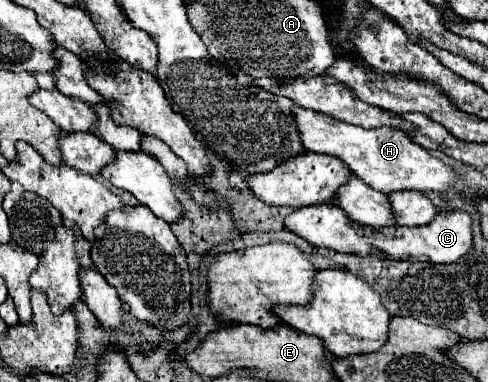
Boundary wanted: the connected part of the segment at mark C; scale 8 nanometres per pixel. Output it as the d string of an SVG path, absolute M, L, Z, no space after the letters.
M332 203L300 207L284 219L286 229L306 239L316 247L328 247L342 253L366 255L386 255L388 259L406 259L406 261L428 261L428 263L452 263L458 261L468 247L472 247L472 229L470 215L464 211L440 211L434 221L424 227L366 227L354 223L346 213Z

